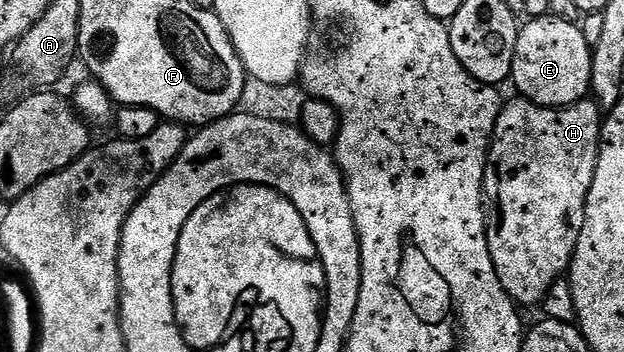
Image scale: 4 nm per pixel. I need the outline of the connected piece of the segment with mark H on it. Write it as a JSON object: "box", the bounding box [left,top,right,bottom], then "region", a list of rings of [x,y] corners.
{"box":[483,97,601,307],"region":[[[516,97],[516,102],[508,101],[499,112],[499,119],[491,133],[487,165],[489,169],[483,175],[485,187],[485,209],[487,211],[487,243],[489,256],[493,260],[493,268],[497,272],[497,280],[501,280],[503,291],[510,296],[511,301],[523,306],[538,307],[549,292],[549,288],[557,279],[564,277],[570,271],[571,261],[577,248],[577,240],[581,236],[581,228],[585,220],[585,204],[589,196],[589,188],[593,184],[593,176],[599,159],[599,136],[601,133],[601,107],[594,100],[580,100],[572,106],[536,106],[526,98]]]}

